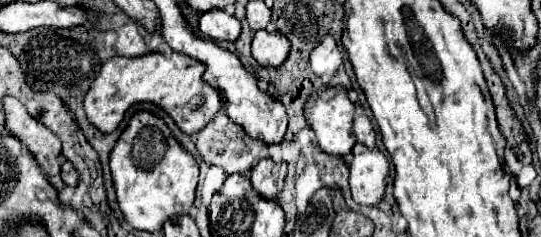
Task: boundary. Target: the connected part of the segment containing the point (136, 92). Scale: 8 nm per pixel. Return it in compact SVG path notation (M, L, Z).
M148 52L134 58L114 56L102 64L100 74L96 76L90 90L84 96L86 116L102 132L112 132L122 122L124 112L132 104L156 102L174 118L182 132L186 134L200 132L222 110L220 92L206 84L202 78L204 68L206 66L202 62L186 54L180 56L178 52L174 52L174 56L170 58L166 58L160 52Z

